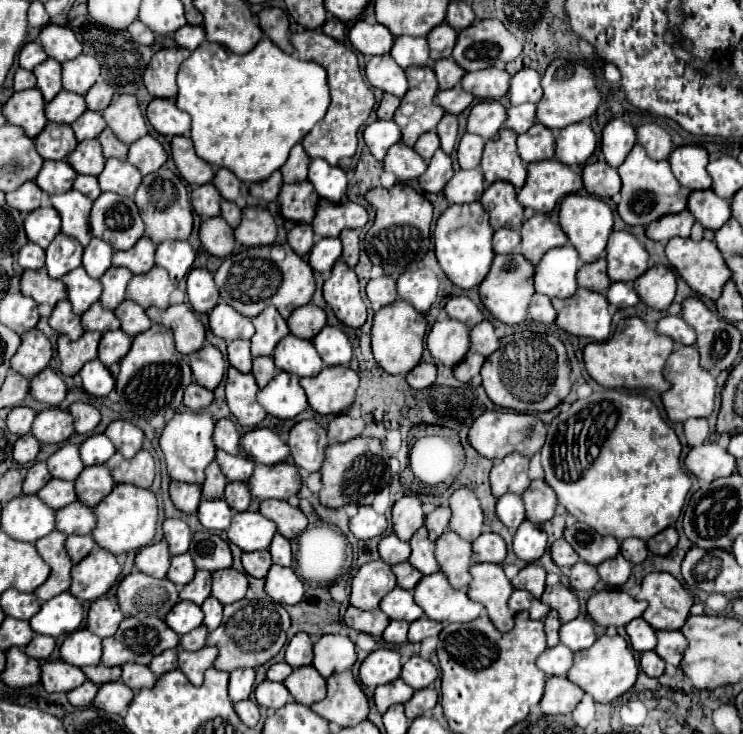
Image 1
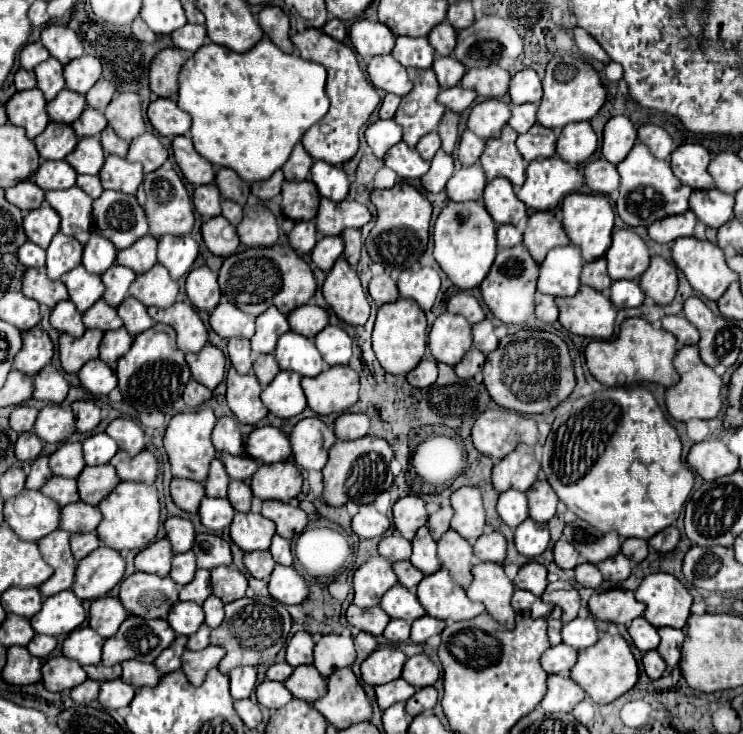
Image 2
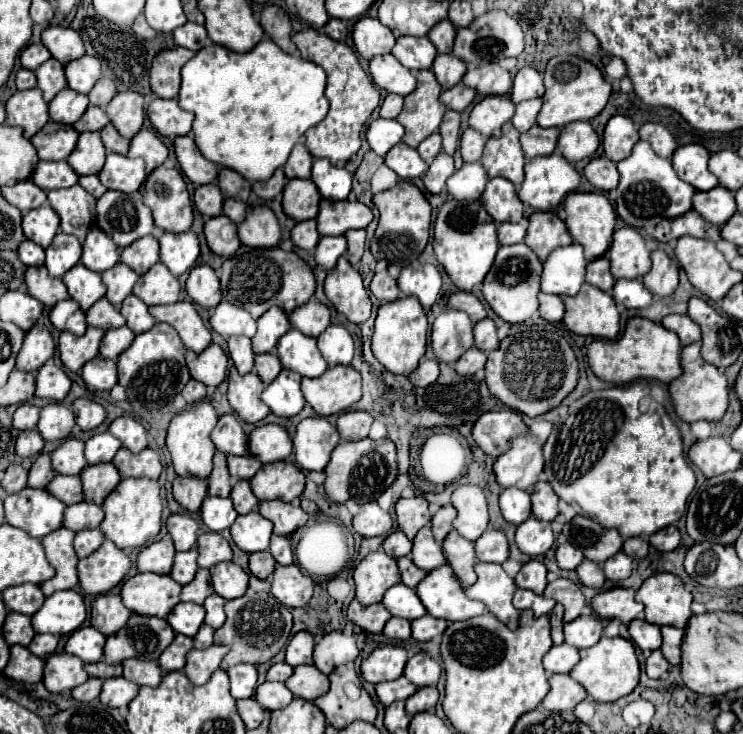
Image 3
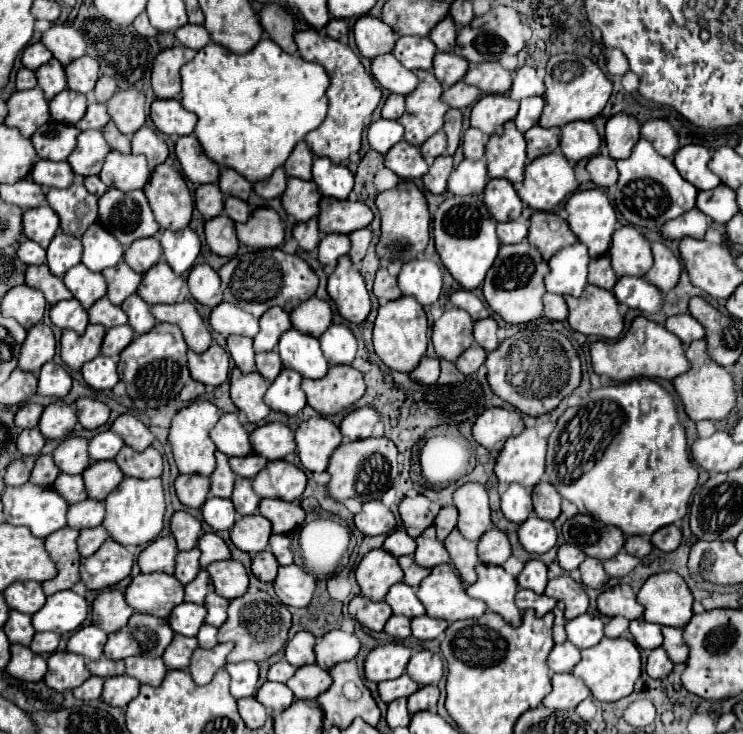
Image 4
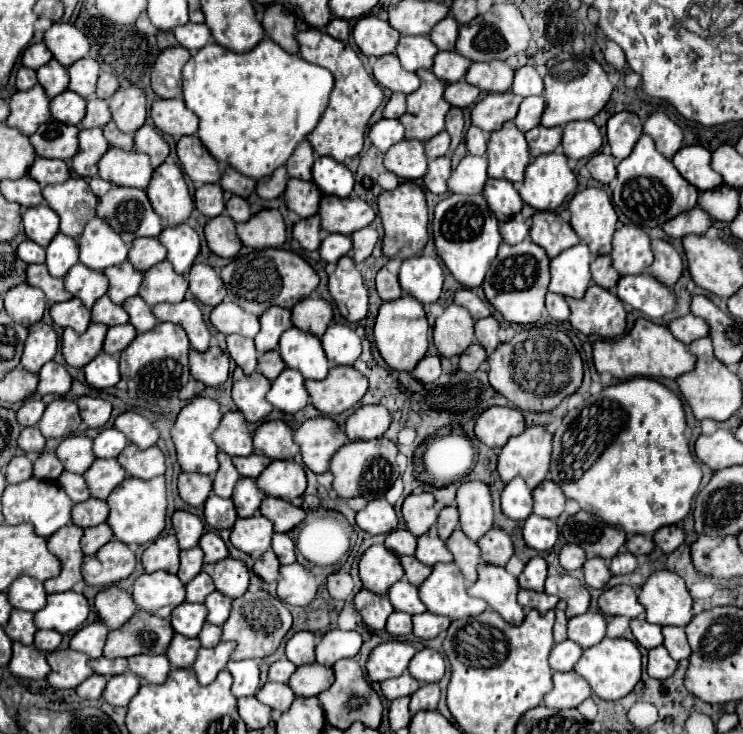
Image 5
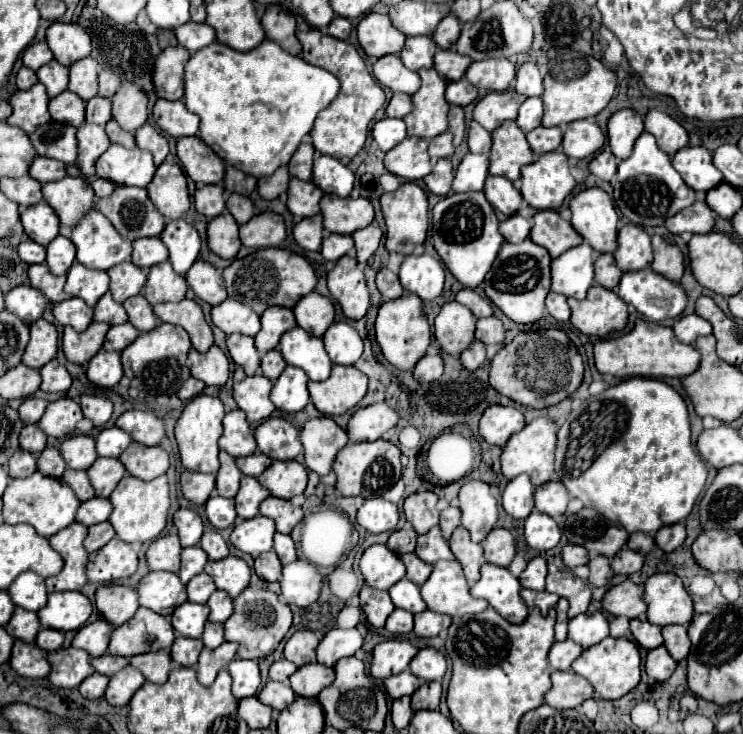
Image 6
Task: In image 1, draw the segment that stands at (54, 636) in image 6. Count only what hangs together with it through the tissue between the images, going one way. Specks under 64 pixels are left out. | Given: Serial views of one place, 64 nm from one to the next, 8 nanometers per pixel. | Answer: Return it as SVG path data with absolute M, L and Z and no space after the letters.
M34 636L32 642L24 648L24 652L36 660L46 660L54 650L54 638L52 636Z

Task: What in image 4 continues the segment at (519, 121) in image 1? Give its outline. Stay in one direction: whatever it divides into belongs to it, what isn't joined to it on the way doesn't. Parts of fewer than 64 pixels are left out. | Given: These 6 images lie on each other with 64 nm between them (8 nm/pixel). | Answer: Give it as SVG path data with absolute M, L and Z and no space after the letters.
M526 98L520 102L520 110L514 118L514 124L520 132L526 132L530 130L532 126L538 124L538 118L542 114L542 108L544 108L544 98Z

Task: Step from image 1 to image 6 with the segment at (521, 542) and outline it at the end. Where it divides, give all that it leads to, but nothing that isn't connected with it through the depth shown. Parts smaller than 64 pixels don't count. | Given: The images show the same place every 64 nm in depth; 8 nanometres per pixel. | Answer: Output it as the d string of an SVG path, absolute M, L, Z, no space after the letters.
M532 510L532 514L524 522L524 538L530 548L536 550L550 550L560 540L560 528L554 518Z

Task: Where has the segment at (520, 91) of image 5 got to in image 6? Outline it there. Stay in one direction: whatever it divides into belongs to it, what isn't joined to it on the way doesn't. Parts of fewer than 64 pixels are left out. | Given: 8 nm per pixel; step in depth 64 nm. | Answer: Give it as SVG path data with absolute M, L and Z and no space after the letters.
M526 62L518 68L516 80L514 80L514 90L522 96L542 96L544 86L542 86L542 76L540 76L536 64Z

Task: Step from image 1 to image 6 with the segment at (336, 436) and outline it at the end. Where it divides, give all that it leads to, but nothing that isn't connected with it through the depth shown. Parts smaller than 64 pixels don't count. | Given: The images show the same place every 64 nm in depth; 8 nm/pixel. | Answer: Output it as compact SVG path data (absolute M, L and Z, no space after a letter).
M370 404L366 408L358 408L348 422L350 442L378 440L388 430L392 430L398 422L398 414L388 404Z

